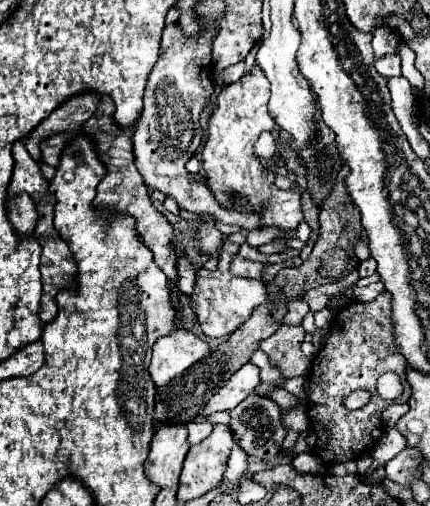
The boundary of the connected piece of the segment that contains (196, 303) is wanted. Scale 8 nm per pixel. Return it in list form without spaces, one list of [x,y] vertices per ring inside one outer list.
[[[226,243],[215,271],[197,271],[197,289],[195,289],[191,307],[197,313],[201,329],[207,337],[231,335],[237,327],[241,327],[241,323],[249,319],[255,307],[259,307],[261,303],[267,303],[269,299],[267,285],[261,279],[231,277],[230,263],[239,248],[240,245],[235,243]]]

